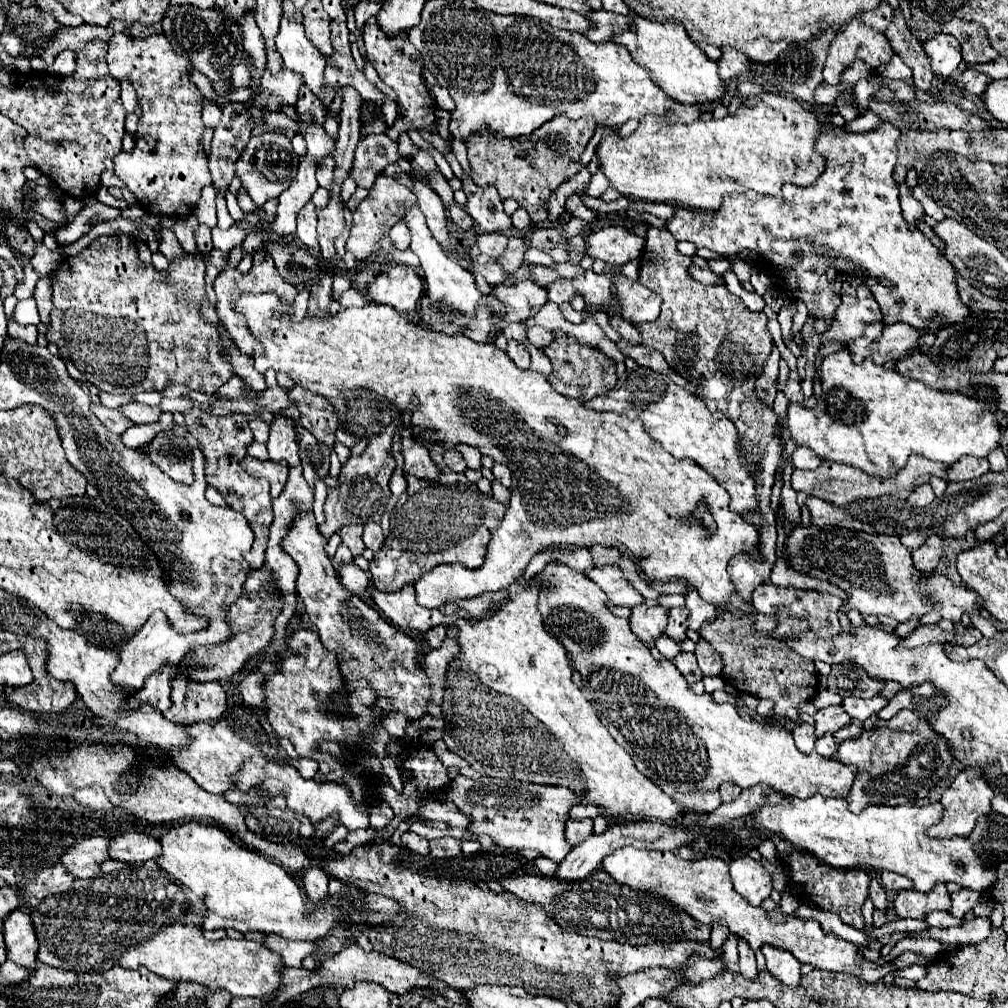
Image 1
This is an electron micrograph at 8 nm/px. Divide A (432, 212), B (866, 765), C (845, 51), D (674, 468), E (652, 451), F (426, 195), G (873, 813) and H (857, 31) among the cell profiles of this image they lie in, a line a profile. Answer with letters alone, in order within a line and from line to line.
A F
B
C H
D E
G

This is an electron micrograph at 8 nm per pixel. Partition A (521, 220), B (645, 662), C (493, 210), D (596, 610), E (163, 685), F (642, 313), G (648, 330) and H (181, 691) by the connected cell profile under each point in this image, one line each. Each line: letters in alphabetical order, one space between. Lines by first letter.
A
B D
C
E
F
G
H

